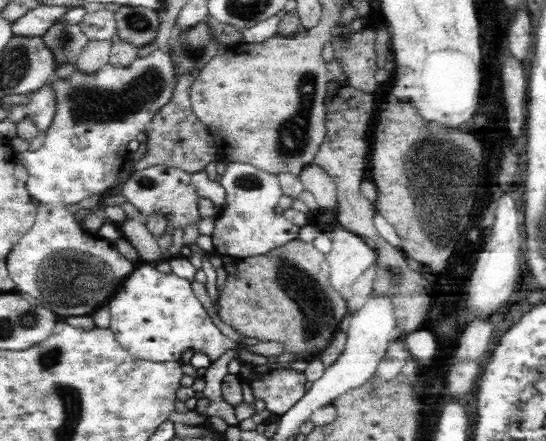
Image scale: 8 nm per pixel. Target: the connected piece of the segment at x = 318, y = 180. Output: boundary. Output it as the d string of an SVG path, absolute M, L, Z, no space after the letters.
M313 165L300 176L304 190L309 191L321 213L337 212L339 206L336 184L321 169Z

